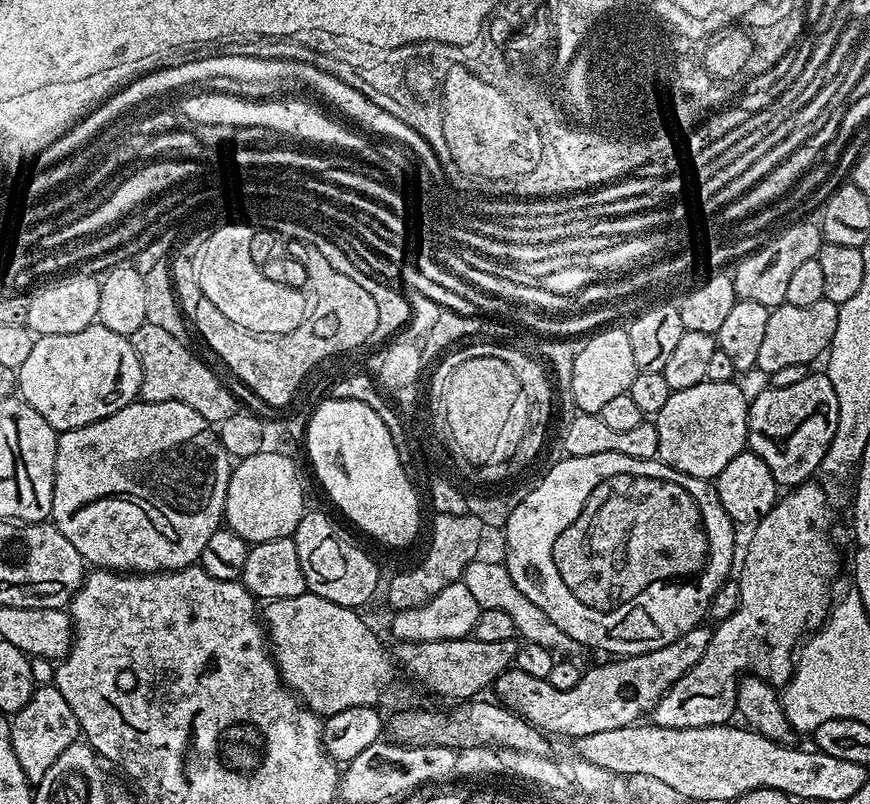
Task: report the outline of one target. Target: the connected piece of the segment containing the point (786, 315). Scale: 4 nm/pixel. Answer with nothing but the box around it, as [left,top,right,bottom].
[756,299,840,374]

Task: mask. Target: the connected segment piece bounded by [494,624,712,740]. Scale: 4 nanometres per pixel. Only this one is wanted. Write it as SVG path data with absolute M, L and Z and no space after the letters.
M701 624L668 643L662 650L616 658L608 664L589 671L587 669L581 673L578 684L566 691L555 689L548 680L531 677L530 674L511 668L496 680L494 692L497 692L499 701L505 707L550 736L569 736L575 740L586 734L627 728L655 711L657 702L664 697L670 686L702 658L711 637L711 629Z

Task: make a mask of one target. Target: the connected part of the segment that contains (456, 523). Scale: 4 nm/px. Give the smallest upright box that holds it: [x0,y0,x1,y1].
[388,512,486,609]

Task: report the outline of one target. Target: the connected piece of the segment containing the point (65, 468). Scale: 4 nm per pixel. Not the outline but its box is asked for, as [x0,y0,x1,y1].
[51,402,233,574]

